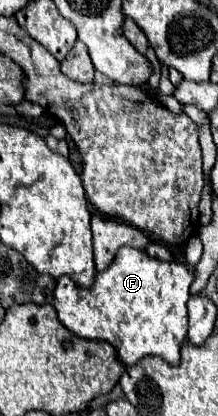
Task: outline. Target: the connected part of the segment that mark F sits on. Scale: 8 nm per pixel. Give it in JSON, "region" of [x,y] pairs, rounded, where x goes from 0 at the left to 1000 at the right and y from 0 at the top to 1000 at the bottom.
{"region":[[[560,591],[532,606],[523,630],[477,649],[450,654],[431,683],[413,692],[349,688],[312,663],[275,663],[248,692],[248,726],[239,736],[266,750],[266,769],[349,808],[394,817],[477,817],[532,837],[541,865],[569,880],[624,875],[642,861],[706,851],[761,865],[771,875],[826,870],[826,827],[853,817],[862,798],[862,745],[853,726],[872,716],[872,683],[890,659],[835,630],[743,630],[661,611],[661,601]]]}

